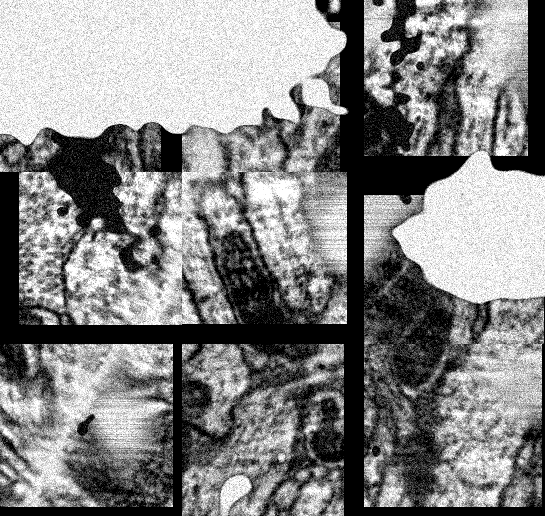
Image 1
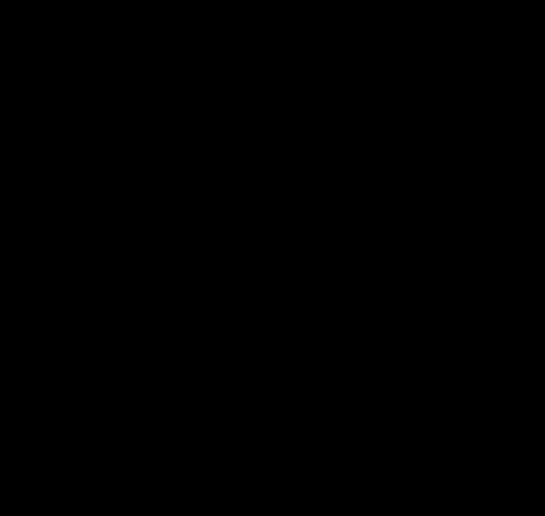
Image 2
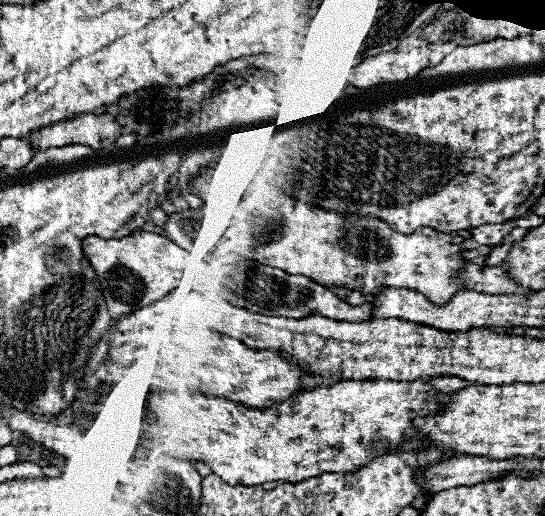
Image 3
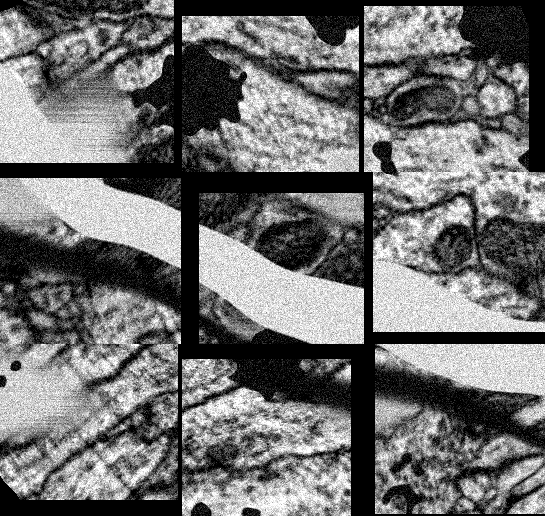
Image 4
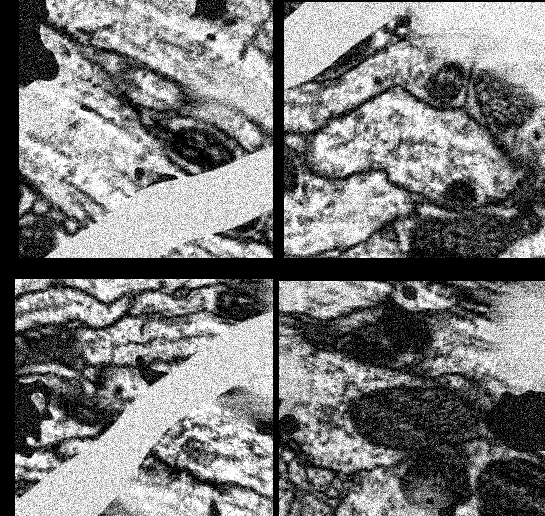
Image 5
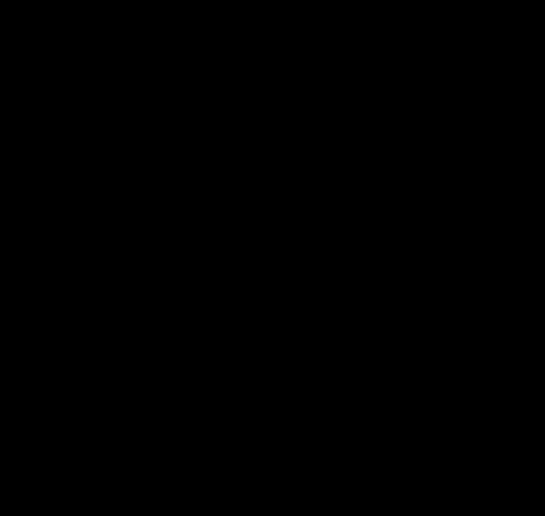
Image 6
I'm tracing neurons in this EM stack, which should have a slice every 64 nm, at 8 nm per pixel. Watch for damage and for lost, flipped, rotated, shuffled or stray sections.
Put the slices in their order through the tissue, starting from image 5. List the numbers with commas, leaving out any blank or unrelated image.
5, 4, 3, 1

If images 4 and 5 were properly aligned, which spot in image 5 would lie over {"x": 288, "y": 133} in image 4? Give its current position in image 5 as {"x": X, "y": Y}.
{"x": 48, "y": 102}

